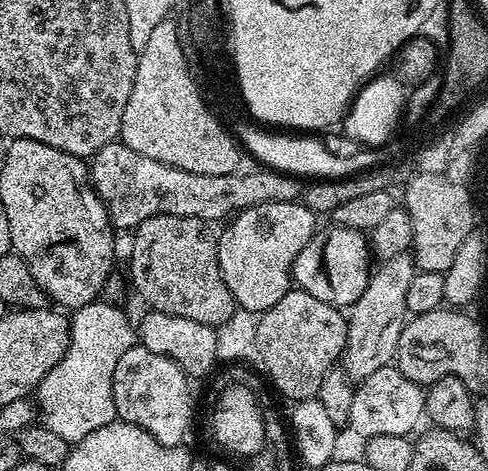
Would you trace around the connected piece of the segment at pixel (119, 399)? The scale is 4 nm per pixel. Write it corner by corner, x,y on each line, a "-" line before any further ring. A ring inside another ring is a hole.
137,345
126,349
114,365
112,388
116,419
146,429
163,447
179,447
192,427
192,387
183,368
168,356

